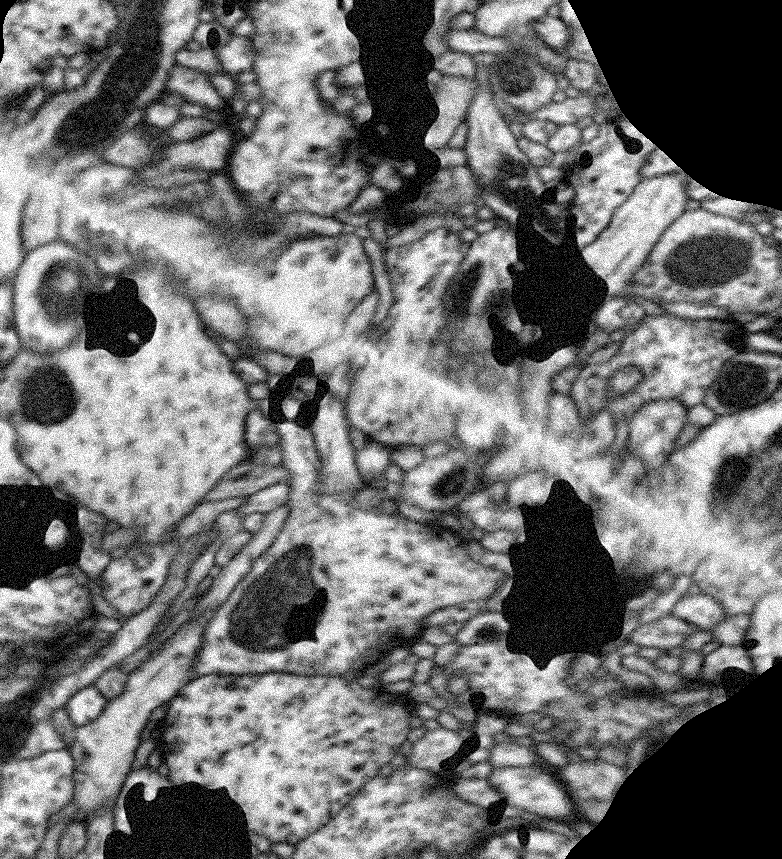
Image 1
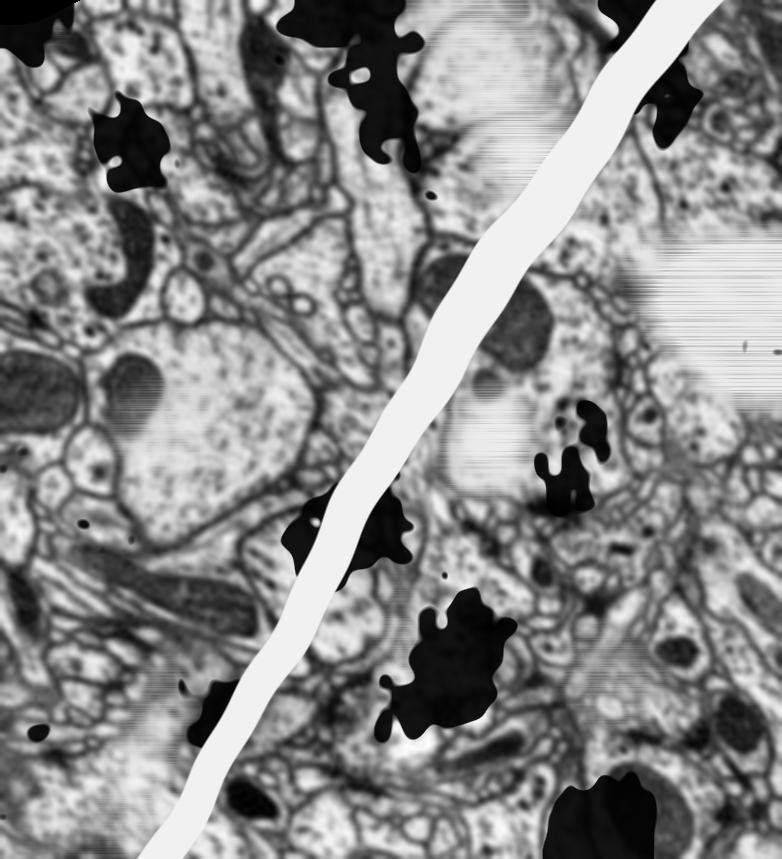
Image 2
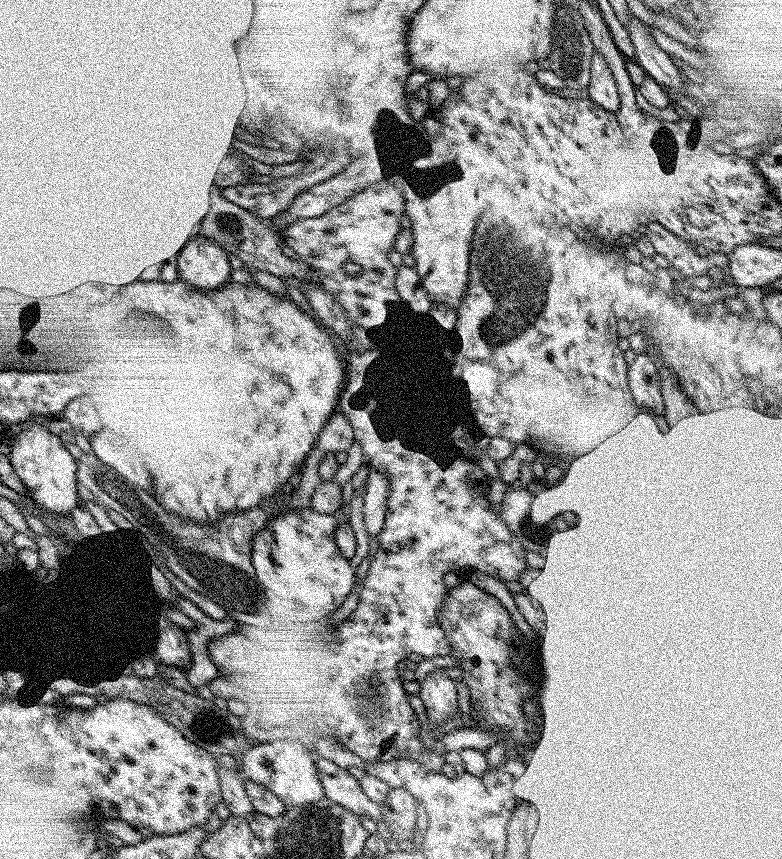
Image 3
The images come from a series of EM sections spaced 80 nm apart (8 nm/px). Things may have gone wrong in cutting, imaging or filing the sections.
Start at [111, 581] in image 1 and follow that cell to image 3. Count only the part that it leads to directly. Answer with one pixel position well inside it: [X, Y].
[357, 233]

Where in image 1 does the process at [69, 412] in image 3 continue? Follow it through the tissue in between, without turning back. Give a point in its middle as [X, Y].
[39, 220]

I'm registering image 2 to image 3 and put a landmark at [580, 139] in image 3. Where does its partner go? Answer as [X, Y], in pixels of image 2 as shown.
[600, 183]

